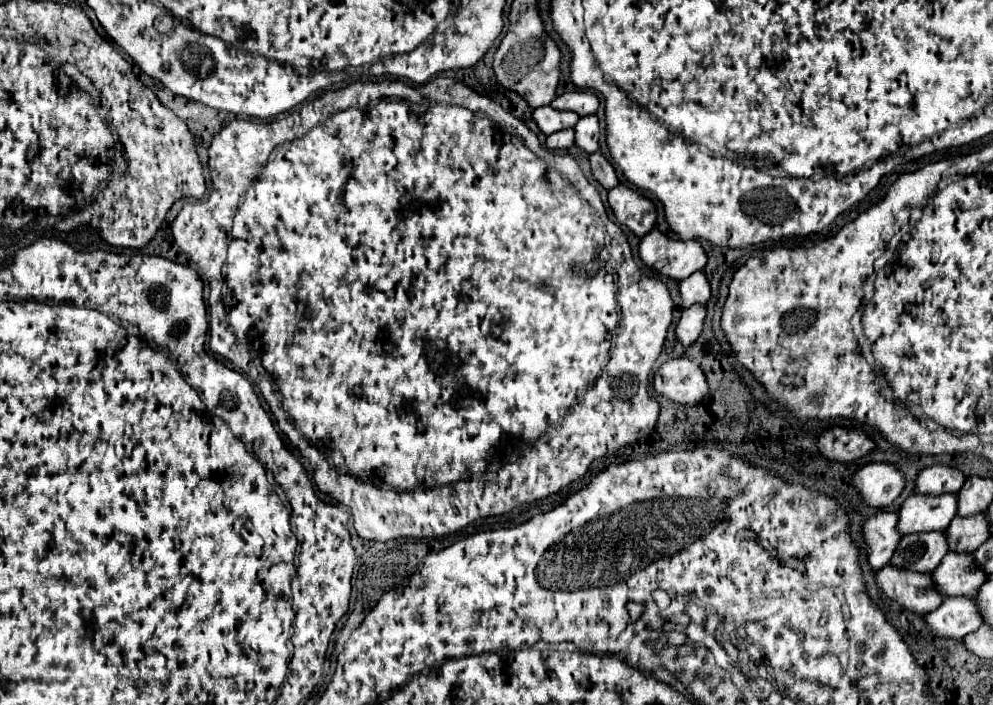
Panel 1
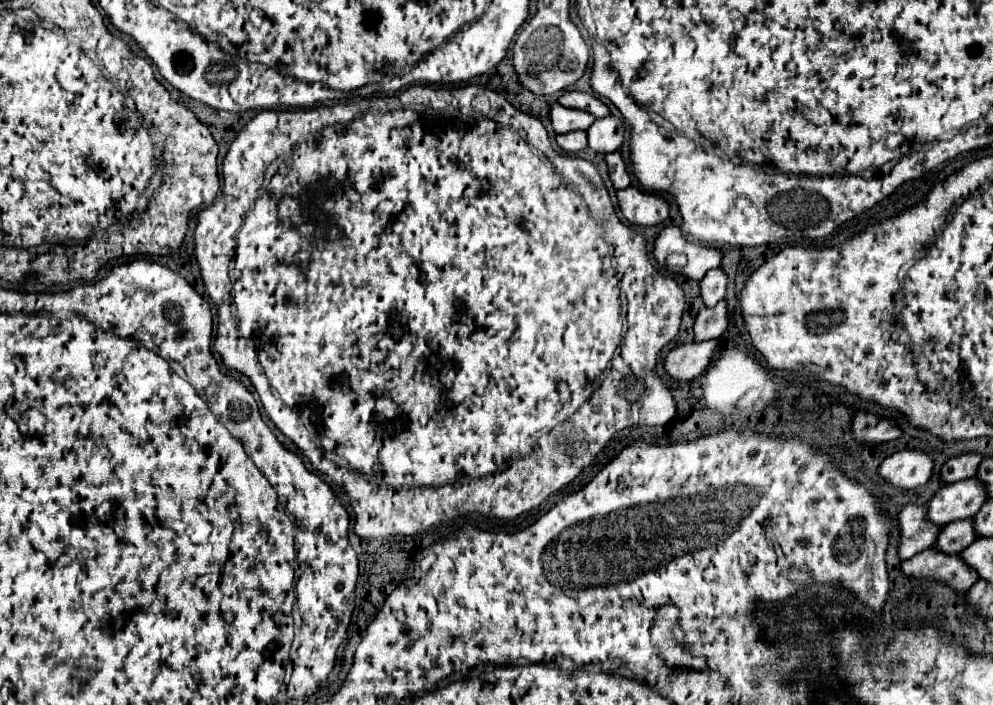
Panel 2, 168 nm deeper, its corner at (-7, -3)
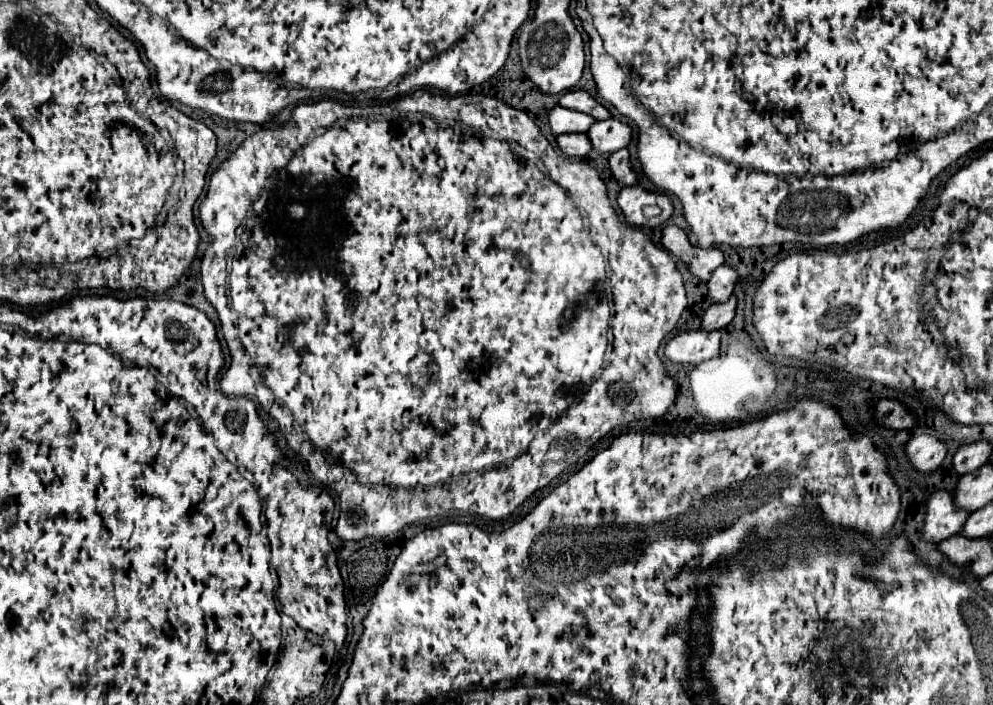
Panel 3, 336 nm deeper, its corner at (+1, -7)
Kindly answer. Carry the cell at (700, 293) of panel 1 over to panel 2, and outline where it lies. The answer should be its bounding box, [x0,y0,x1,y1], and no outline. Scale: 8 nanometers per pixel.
[699,268,727,306]

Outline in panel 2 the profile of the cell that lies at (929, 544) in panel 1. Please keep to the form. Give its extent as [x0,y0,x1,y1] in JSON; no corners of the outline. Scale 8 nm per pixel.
[933,520,975,554]

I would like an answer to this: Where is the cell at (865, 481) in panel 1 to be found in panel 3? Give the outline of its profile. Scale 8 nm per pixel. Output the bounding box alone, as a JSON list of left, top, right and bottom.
[907,436,947,472]

